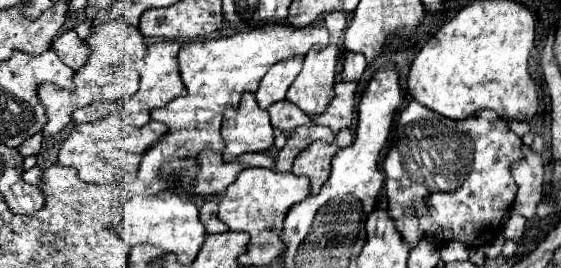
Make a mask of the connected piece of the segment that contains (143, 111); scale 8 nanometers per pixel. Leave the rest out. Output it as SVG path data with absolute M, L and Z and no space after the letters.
M157 41L157 43L151 43L147 47L147 55L137 61L137 71L141 75L141 87L137 91L137 95L133 95L133 99L129 99L127 103L123 101L115 101L115 103L91 103L83 109L77 109L73 113L73 121L75 123L93 123L97 119L105 119L109 117L111 113L119 113L127 119L131 119L131 123L135 127L143 127L147 121L151 121L151 109L157 109L157 107L165 107L169 101L173 101L175 97L179 97L183 91L185 91L185 85L181 81L181 75L179 75L179 63L177 63L177 53L179 53L179 43L177 41Z

